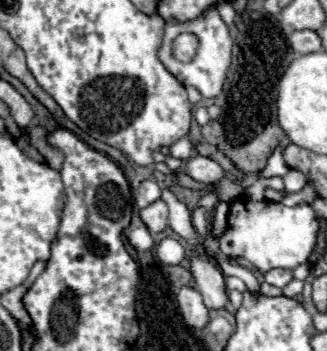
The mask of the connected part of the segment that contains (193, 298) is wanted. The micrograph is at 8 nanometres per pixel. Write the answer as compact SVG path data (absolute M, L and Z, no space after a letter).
M182 288L178 292L178 306L184 322L190 328L204 328L208 322L208 308L202 302L202 296L194 288Z

